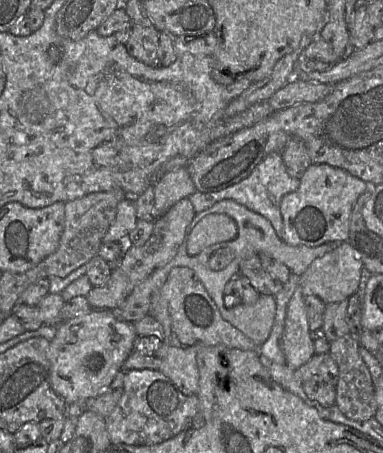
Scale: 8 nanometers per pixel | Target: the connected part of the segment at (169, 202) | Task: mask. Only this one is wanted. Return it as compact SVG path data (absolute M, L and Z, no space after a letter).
M180 167L163 174L153 184L154 220L161 217L170 207L183 198L196 192L195 185L186 167Z

